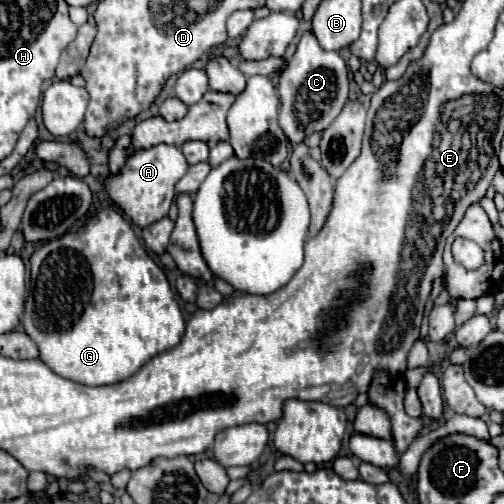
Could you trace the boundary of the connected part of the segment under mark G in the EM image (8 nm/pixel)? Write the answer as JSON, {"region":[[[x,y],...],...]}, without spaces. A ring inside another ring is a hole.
{"region":[[[105,208],[101,210],[95,218],[91,218],[85,226],[81,226],[77,232],[69,232],[57,240],[45,242],[43,246],[39,246],[33,256],[31,256],[31,294],[25,302],[25,314],[23,314],[23,326],[25,332],[29,334],[29,338],[37,344],[39,348],[39,358],[59,376],[65,376],[67,380],[85,384],[85,386],[105,386],[105,384],[115,384],[121,382],[129,376],[133,376],[133,372],[137,372],[141,368],[141,364],[145,364],[145,360],[151,360],[153,356],[157,356],[157,352],[165,352],[165,348],[175,348],[185,332],[185,320],[183,314],[179,310],[179,304],[171,292],[171,286],[163,274],[163,270],[153,262],[153,258],[145,252],[145,248],[139,244],[139,238],[135,236],[131,224],[123,218],[123,214],[119,214],[115,208]]]}

